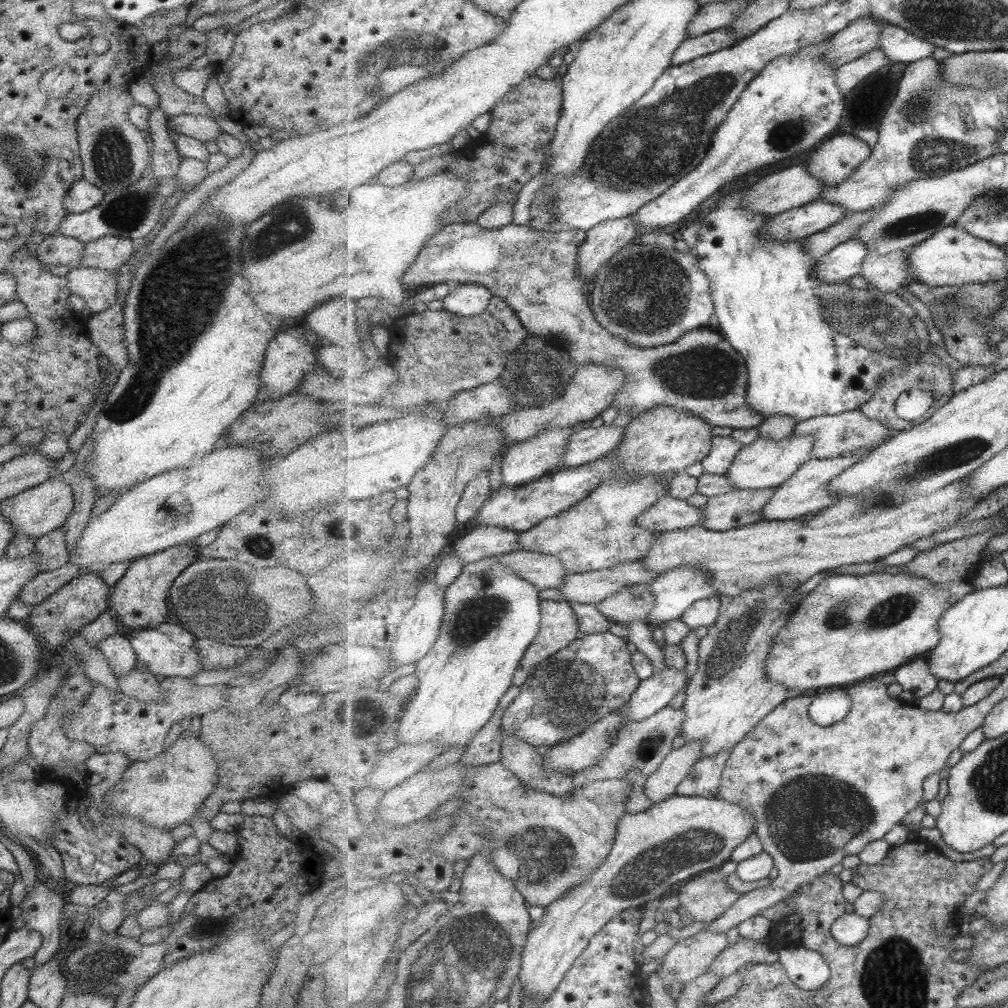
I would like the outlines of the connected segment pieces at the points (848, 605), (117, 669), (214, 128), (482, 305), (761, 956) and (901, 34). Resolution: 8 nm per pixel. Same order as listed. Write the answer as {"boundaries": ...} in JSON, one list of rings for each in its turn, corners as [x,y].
{"boundaries":[[[[890,568],[883,572],[872,572],[864,576],[856,576],[852,574],[834,574],[824,579],[812,592],[808,594],[808,597],[804,599],[804,603],[796,612],[796,615],[789,620],[787,628],[780,632],[780,638],[776,639],[776,647],[772,651],[772,656],[768,659],[768,678],[772,682],[777,684],[784,684],[791,690],[802,690],[802,692],[811,691],[811,693],[817,694],[821,691],[830,690],[831,688],[847,688],[854,684],[862,683],[863,681],[879,678],[884,674],[894,673],[902,668],[906,664],[910,664],[919,658],[925,658],[930,655],[931,651],[940,646],[940,641],[944,639],[944,632],[940,630],[940,620],[944,615],[954,606],[959,603],[965,596],[972,594],[976,591],[976,584],[971,579],[962,580],[962,582],[948,582],[948,584],[942,584],[936,586],[928,578],[922,578],[922,576],[916,576],[916,574],[910,574],[902,569]]],[[[122,632],[106,636],[98,642],[98,648],[106,657],[110,668],[114,674],[122,676],[132,672],[132,668],[136,668],[136,651],[130,645],[129,637],[125,637]]],[[[181,114],[168,118],[169,131],[204,142],[216,141],[223,130],[211,117]]],[[[468,283],[454,285],[443,302],[446,310],[471,317],[486,312],[495,297],[487,285]]],[[[739,936],[738,942],[732,944],[726,952],[716,960],[710,972],[721,976],[721,981],[738,973],[741,968],[750,962],[765,963],[781,961],[780,951],[777,948],[776,954],[769,952],[771,947],[768,943],[752,940]]],[[[890,24],[884,29],[884,39],[880,45],[880,49],[890,54],[894,62],[909,62],[909,64],[931,57],[937,47],[928,40],[922,40],[915,33]]]]}

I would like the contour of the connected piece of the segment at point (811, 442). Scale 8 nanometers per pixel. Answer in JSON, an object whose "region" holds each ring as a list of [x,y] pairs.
{"region":[[[794,434],[784,440],[758,438],[739,452],[738,460],[730,467],[726,476],[736,489],[754,491],[776,489],[788,483],[796,472],[799,472],[807,462],[814,458],[815,452],[816,436]]]}

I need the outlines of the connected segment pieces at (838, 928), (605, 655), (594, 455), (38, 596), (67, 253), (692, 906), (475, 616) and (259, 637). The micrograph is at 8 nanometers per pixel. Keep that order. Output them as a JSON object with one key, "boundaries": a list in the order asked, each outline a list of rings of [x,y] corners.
{"boundaries":[[[[857,912],[845,913],[832,926],[836,940],[846,946],[862,944],[871,930],[871,919],[860,916]]],[[[612,632],[583,635],[568,648],[557,652],[536,667],[522,687],[522,694],[506,709],[502,730],[516,727],[520,740],[526,740],[536,746],[554,747],[556,744],[562,744],[564,740],[584,734],[608,714],[626,706],[642,684],[643,680],[632,664],[632,650],[628,648],[627,638],[616,636]]],[[[608,424],[596,428],[589,425],[580,427],[574,435],[570,435],[562,466],[558,465],[555,470],[551,470],[551,474],[561,472],[562,467],[584,466],[610,455],[616,447],[622,445],[626,431],[626,426]]],[[[69,562],[60,568],[42,571],[40,575],[32,577],[28,583],[24,584],[17,599],[26,602],[26,604],[40,604],[80,574],[82,574],[80,568]]],[[[48,235],[39,245],[34,245],[38,258],[46,264],[81,266],[85,242],[71,236]]],[[[717,868],[697,876],[681,888],[681,906],[690,912],[694,921],[713,923],[740,901],[743,894],[734,892],[726,879]]],[[[498,556],[472,562],[464,570],[464,574],[448,588],[448,611],[442,626],[444,632],[430,654],[417,667],[420,688],[408,700],[406,714],[400,720],[402,745],[438,742],[447,752],[462,744],[469,745],[474,736],[494,718],[502,698],[515,685],[516,673],[523,666],[528,649],[541,634],[543,600],[539,586],[532,580],[526,580],[520,576],[520,572],[504,566]]],[[[198,558],[173,580],[166,605],[168,606],[167,624],[182,625],[198,639],[251,648],[258,646],[260,642],[264,642],[284,626],[294,624],[294,620],[315,612],[316,597],[308,588],[302,574],[284,566],[254,570],[252,566],[237,560]]]]}

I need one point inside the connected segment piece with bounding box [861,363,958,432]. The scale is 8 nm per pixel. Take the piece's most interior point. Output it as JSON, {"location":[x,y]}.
{"location":[940,381]}

